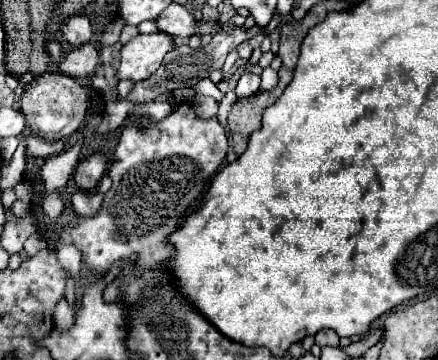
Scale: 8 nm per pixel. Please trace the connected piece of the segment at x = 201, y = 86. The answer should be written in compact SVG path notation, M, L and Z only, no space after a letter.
M202 79L202 81L194 87L194 91L196 91L196 93L202 93L202 95L210 95L210 97L214 97L218 103L220 103L222 97L224 97L222 91L220 91L210 79Z

